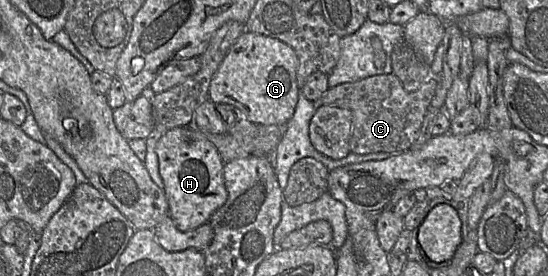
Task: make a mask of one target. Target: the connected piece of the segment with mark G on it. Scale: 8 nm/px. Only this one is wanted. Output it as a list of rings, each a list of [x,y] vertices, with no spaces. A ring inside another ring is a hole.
[[[245,31],[214,74],[209,99],[218,104],[233,105],[254,124],[285,126],[292,119],[299,100],[298,66],[298,56],[288,44],[270,36]]]

